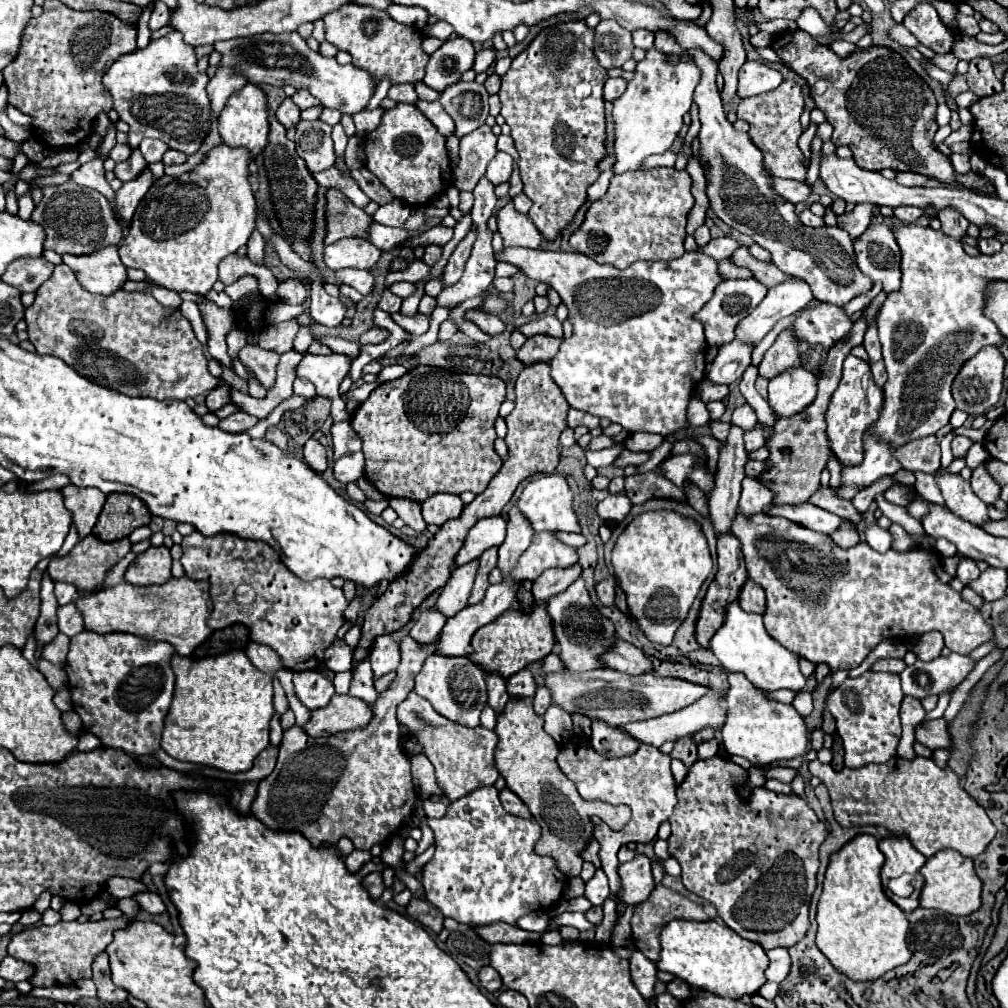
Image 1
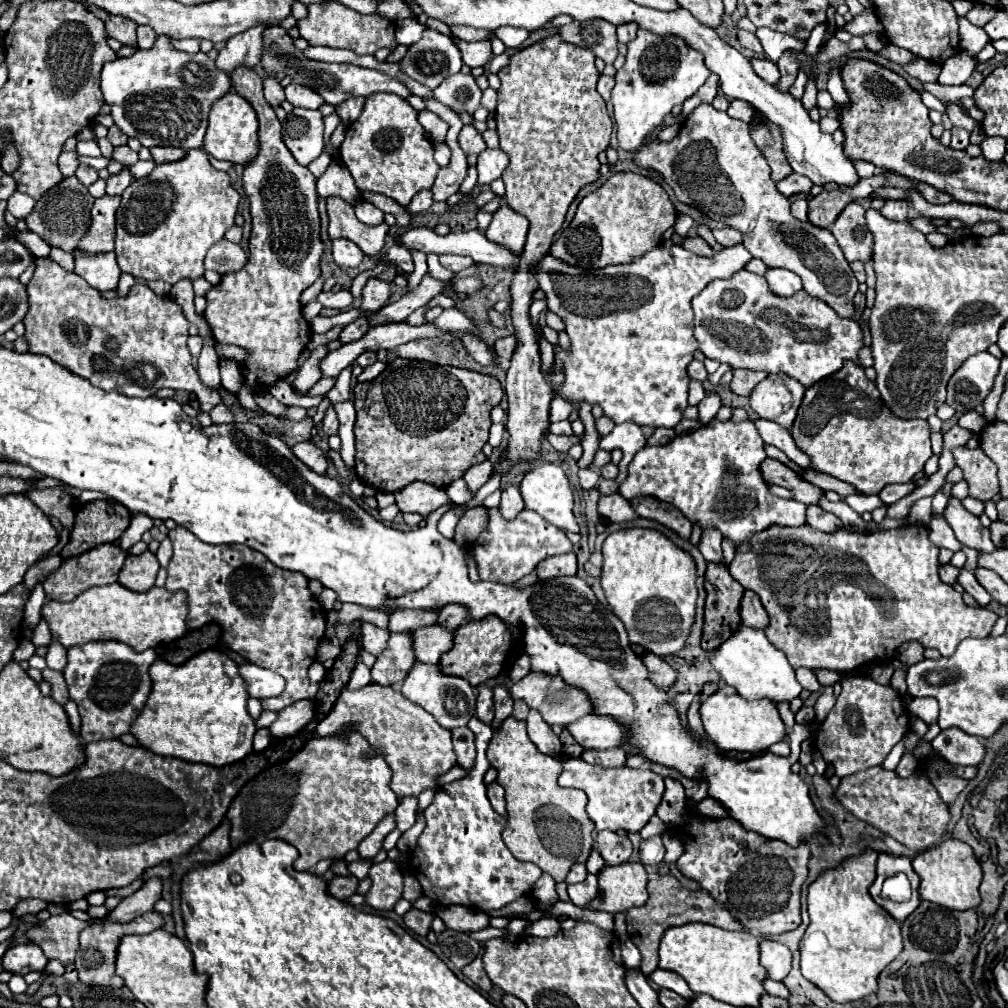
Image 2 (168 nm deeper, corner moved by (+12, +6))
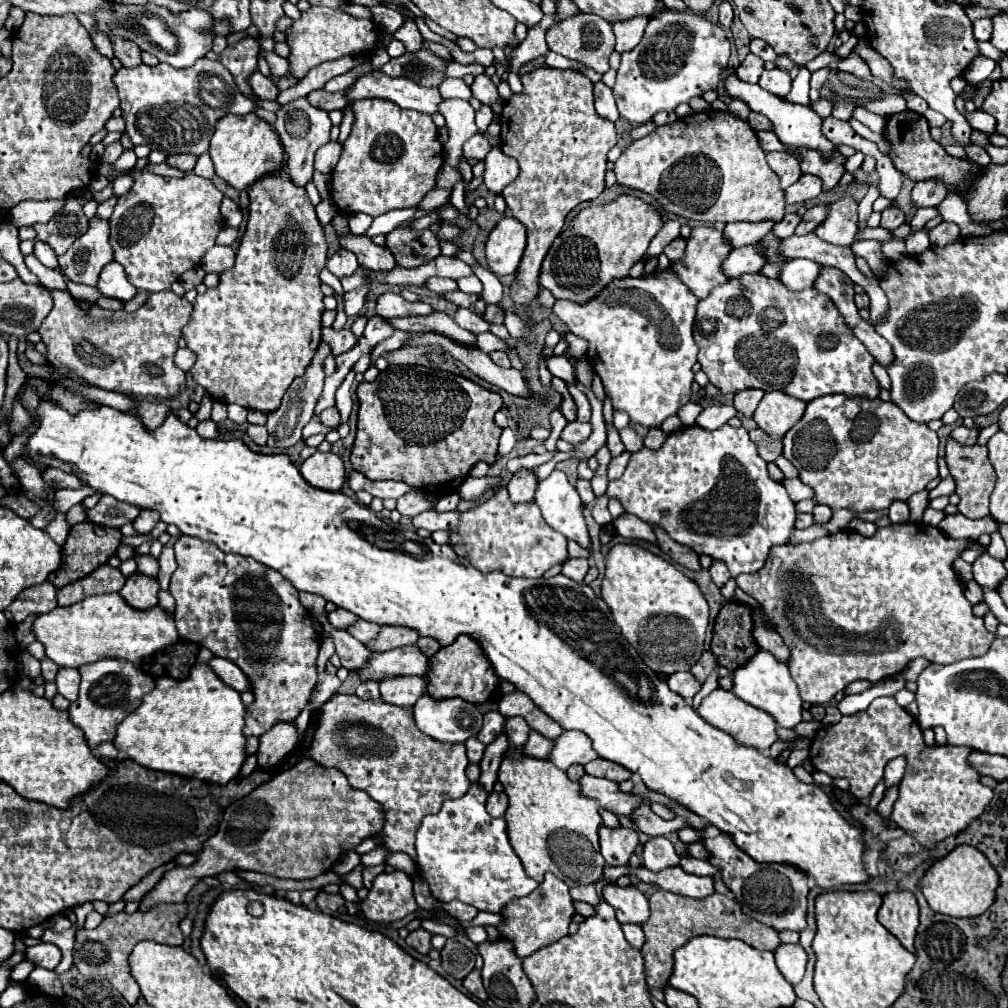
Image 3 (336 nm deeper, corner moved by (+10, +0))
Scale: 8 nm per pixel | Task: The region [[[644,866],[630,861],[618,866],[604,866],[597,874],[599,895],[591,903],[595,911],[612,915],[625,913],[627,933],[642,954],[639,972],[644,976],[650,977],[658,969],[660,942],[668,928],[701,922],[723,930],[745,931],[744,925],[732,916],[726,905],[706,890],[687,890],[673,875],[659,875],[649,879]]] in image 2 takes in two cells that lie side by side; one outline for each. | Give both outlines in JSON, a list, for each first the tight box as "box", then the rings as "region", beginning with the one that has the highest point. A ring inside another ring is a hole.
[{"box":[591,861,649,915],"region":[[[630,861],[618,866],[604,866],[597,874],[599,895],[591,903],[591,907],[595,911],[614,915],[643,906],[649,897],[649,877],[644,866]]]},{"box":[625,875,745,977],"region":[[[659,875],[650,878],[647,882],[647,892],[649,897],[643,906],[631,908],[625,912],[627,933],[630,940],[642,954],[639,972],[642,972],[646,977],[650,977],[659,967],[660,942],[668,928],[682,926],[691,922],[701,922],[717,926],[717,928],[723,930],[745,931],[744,925],[736,917],[732,916],[726,905],[719,902],[719,899],[712,897],[704,889],[687,890],[673,875]]]}]

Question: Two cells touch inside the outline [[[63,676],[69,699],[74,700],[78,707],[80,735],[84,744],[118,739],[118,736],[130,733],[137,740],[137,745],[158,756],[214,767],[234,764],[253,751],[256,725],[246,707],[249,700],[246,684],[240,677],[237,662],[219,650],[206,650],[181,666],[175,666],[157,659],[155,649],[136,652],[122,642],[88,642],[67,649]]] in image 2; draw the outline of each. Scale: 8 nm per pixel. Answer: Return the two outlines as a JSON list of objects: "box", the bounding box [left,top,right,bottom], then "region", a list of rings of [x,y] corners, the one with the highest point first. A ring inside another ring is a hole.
[{"box":[63,641,157,744],"region":[[[96,641],[67,649],[67,663],[63,670],[69,699],[74,700],[81,718],[80,735],[84,744],[118,739],[129,728],[152,688],[149,669],[157,659],[155,649],[136,652],[116,641]]]},{"box":[129,649,256,767],"region":[[[216,649],[175,666],[156,659],[149,669],[152,688],[129,733],[149,752],[185,762],[224,767],[253,751],[256,725],[247,710],[249,694],[234,659]]]}]

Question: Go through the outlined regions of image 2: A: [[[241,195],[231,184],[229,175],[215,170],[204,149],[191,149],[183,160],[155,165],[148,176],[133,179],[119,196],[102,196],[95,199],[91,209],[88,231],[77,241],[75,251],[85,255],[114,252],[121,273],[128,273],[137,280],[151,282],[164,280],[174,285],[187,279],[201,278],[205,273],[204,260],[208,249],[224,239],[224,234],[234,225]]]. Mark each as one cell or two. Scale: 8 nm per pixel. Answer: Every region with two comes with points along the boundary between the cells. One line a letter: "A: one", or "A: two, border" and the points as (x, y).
A: two, border (121, 197), (114, 215), (114, 250)

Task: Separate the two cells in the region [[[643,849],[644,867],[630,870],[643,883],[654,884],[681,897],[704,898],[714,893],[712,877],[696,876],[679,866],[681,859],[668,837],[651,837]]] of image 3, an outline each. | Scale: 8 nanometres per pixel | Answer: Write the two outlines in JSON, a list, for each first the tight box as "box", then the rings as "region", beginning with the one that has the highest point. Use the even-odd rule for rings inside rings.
[{"box":[643,837,681,873],"region":[[[651,837],[643,849],[644,867],[654,873],[680,865],[681,859],[668,837]]]},{"box":[630,866,714,898],"region":[[[672,866],[661,872],[654,873],[645,867],[630,870],[643,883],[648,882],[668,890],[670,893],[681,894],[681,897],[704,898],[714,893],[713,879],[708,876],[696,876],[685,872],[681,866]]]}]

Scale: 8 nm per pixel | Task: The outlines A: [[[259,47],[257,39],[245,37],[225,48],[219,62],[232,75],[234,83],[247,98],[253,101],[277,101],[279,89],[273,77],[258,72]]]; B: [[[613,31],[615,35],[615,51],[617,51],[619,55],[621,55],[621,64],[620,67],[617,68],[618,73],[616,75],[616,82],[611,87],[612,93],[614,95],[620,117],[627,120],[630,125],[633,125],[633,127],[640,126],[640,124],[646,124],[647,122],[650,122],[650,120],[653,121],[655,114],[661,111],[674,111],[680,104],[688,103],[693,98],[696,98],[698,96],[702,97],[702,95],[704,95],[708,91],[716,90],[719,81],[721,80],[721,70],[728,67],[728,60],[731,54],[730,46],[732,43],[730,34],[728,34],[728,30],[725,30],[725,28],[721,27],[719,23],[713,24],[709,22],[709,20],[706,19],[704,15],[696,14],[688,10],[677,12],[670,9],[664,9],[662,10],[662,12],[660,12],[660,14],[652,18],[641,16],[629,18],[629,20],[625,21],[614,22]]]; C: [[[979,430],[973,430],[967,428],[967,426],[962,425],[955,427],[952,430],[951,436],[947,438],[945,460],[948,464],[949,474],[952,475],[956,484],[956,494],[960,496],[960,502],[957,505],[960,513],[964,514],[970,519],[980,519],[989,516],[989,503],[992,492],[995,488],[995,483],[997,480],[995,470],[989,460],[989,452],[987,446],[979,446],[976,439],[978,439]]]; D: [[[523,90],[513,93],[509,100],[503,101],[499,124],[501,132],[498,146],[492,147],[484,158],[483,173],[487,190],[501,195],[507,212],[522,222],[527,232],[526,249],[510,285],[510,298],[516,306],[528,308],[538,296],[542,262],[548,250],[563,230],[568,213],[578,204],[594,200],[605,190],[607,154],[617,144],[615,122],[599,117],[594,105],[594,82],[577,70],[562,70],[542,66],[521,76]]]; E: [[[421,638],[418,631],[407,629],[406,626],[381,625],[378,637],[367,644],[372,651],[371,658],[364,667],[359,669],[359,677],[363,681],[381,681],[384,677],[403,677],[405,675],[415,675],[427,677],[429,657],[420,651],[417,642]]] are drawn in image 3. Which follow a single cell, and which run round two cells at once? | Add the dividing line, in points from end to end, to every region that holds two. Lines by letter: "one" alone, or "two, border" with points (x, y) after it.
A: two, border (257, 71), (248, 78), (248, 86), (259, 99)
B: two, border (651, 18), (645, 26), (640, 41), (621, 55)
C: two, border (950, 437), (966, 445), (976, 443)
D: two, border (498, 145), (504, 153), (512, 157), (518, 164), (517, 175), (501, 190), (501, 194)
E: two, border (416, 644), (411, 643), (394, 647), (387, 651), (376, 651), (373, 653)

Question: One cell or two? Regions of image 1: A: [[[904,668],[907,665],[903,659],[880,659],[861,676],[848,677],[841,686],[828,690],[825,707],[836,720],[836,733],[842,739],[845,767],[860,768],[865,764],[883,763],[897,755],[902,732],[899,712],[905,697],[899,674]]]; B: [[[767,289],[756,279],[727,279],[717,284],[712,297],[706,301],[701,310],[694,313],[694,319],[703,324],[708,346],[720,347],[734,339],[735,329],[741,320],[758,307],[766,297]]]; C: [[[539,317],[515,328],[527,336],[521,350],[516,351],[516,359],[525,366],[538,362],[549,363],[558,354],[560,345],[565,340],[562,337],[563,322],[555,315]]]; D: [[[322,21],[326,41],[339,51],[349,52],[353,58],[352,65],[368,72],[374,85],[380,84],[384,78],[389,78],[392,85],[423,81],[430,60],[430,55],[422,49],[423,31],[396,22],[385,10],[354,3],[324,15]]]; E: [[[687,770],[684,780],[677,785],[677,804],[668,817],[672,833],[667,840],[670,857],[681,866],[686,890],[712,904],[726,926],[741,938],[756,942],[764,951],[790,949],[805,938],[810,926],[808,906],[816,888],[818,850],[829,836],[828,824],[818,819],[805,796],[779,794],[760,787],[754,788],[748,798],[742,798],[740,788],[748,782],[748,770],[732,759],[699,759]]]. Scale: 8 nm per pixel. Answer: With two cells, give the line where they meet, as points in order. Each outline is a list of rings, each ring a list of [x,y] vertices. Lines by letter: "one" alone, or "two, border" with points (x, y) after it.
A: two, border (871, 669), (887, 671), (898, 675)
B: one
C: two, border (527, 337), (538, 333), (561, 337)
D: one
E: one

